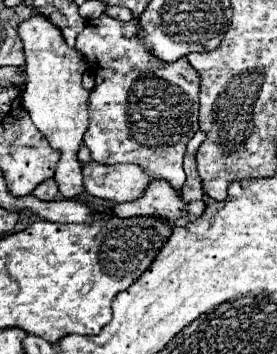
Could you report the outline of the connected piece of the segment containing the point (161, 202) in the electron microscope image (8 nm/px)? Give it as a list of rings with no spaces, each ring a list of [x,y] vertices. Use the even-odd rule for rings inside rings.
[[[154,180],[142,198],[126,204],[116,204],[114,212],[118,218],[156,216],[168,224],[174,224],[178,218],[186,216],[186,202],[176,190],[172,190],[170,184],[164,180]]]

